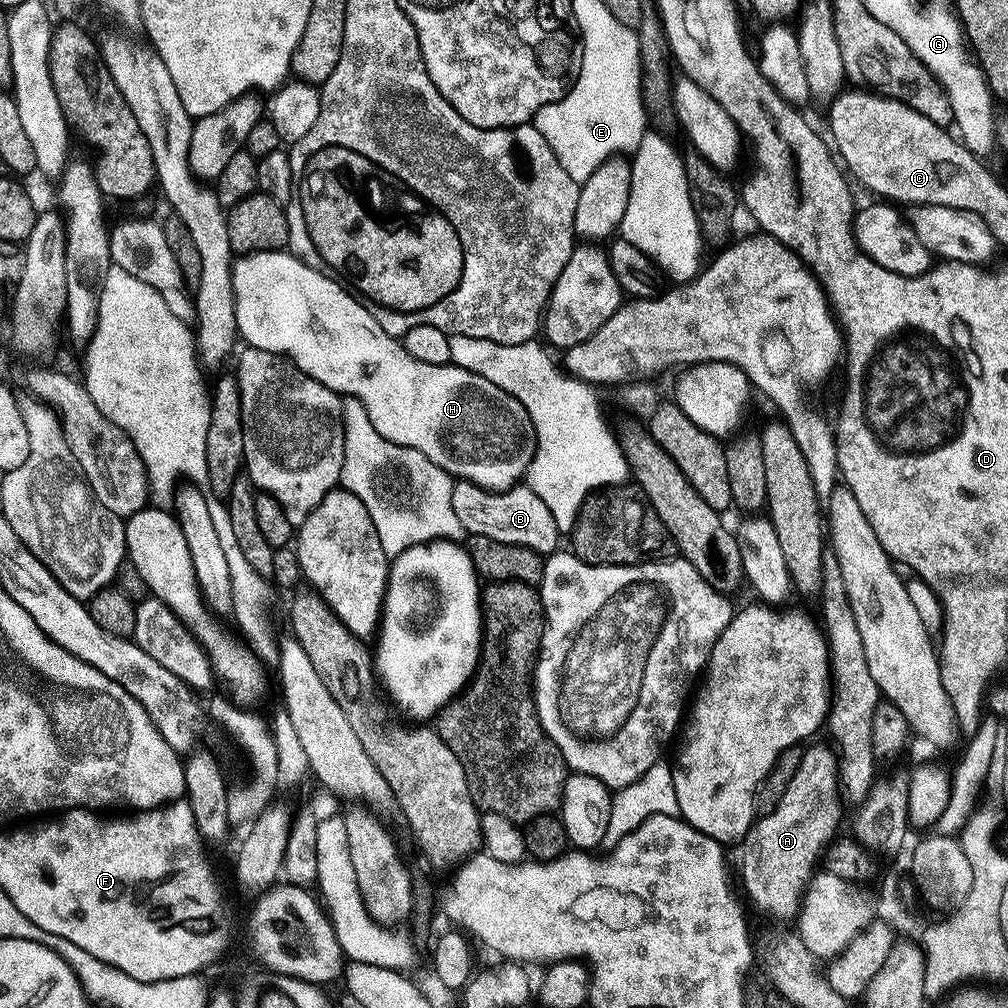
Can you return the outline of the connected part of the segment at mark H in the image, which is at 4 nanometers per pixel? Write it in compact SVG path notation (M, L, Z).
M287 251L262 252L256 255L245 255L243 258L237 259L232 270L232 281L236 291L238 336L247 347L273 352L291 360L307 376L313 376L318 382L322 382L322 386L340 393L341 397L360 402L367 401L368 411L372 413L372 420L375 421L376 426L380 432L383 432L384 436L392 437L392 440L398 442L398 446L413 448L422 454L426 454L426 458L430 458L430 462L434 462L439 468L446 470L457 481L468 481L480 488L487 489L488 492L507 492L509 488L517 487L527 477L528 466L534 455L534 436L530 431L529 409L521 404L516 397L506 394L498 386L494 386L494 382L486 382L486 378L482 378L478 374L470 374L470 370L455 366L427 365L426 362L412 358L397 337L386 334L382 330L382 326L378 326L376 312L373 309L361 303L344 285L339 284L336 280L326 278L321 272L312 269L302 260L299 260L297 256L291 255Z

